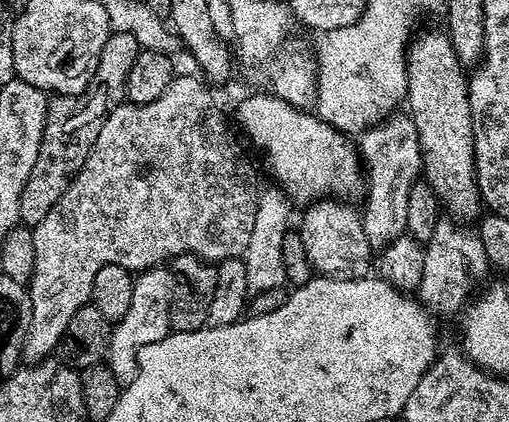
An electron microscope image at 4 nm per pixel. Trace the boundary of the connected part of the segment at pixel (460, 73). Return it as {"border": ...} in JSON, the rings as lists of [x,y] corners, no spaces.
{"border":[[[446,31],[421,32],[412,39],[407,49],[405,108],[417,126],[423,155],[422,175],[433,186],[440,205],[446,211],[448,208],[454,219],[475,222],[481,216],[481,201],[475,177],[475,135],[467,89],[469,76],[457,58]]]}

